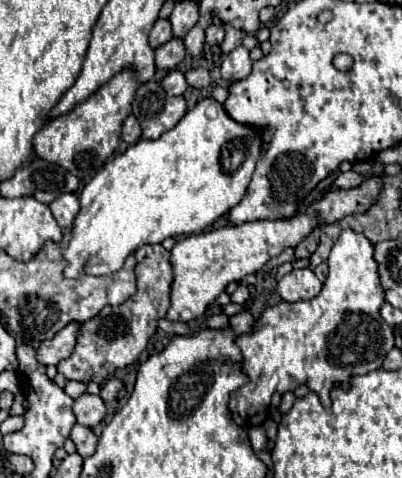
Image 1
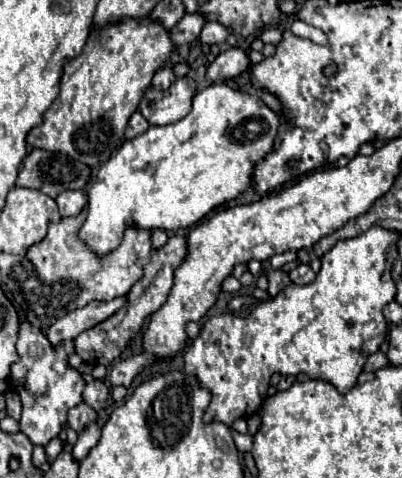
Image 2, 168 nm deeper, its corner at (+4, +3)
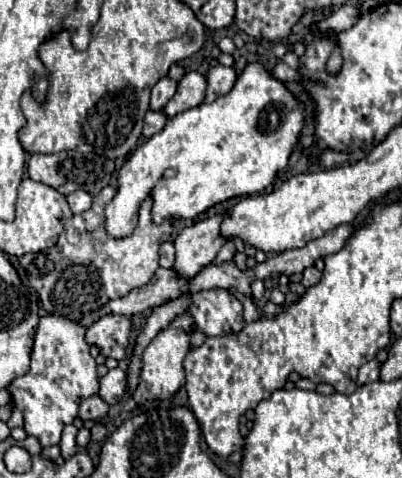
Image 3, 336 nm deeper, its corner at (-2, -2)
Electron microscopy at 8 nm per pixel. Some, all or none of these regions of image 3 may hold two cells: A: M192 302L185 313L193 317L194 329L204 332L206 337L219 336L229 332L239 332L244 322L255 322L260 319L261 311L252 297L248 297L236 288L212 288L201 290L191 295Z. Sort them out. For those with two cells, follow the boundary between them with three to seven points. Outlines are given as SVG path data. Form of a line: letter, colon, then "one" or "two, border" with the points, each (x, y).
A: two, border (228, 289), (240, 302), (243, 310), (242, 319), (244, 321)

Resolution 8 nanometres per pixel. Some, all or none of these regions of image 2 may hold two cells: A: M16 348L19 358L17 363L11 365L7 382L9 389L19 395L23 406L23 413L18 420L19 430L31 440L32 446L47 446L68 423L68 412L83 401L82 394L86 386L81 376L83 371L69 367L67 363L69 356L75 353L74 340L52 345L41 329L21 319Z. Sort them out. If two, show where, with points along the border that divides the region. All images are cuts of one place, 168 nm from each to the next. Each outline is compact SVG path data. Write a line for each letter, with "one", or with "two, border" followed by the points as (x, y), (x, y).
A: one

